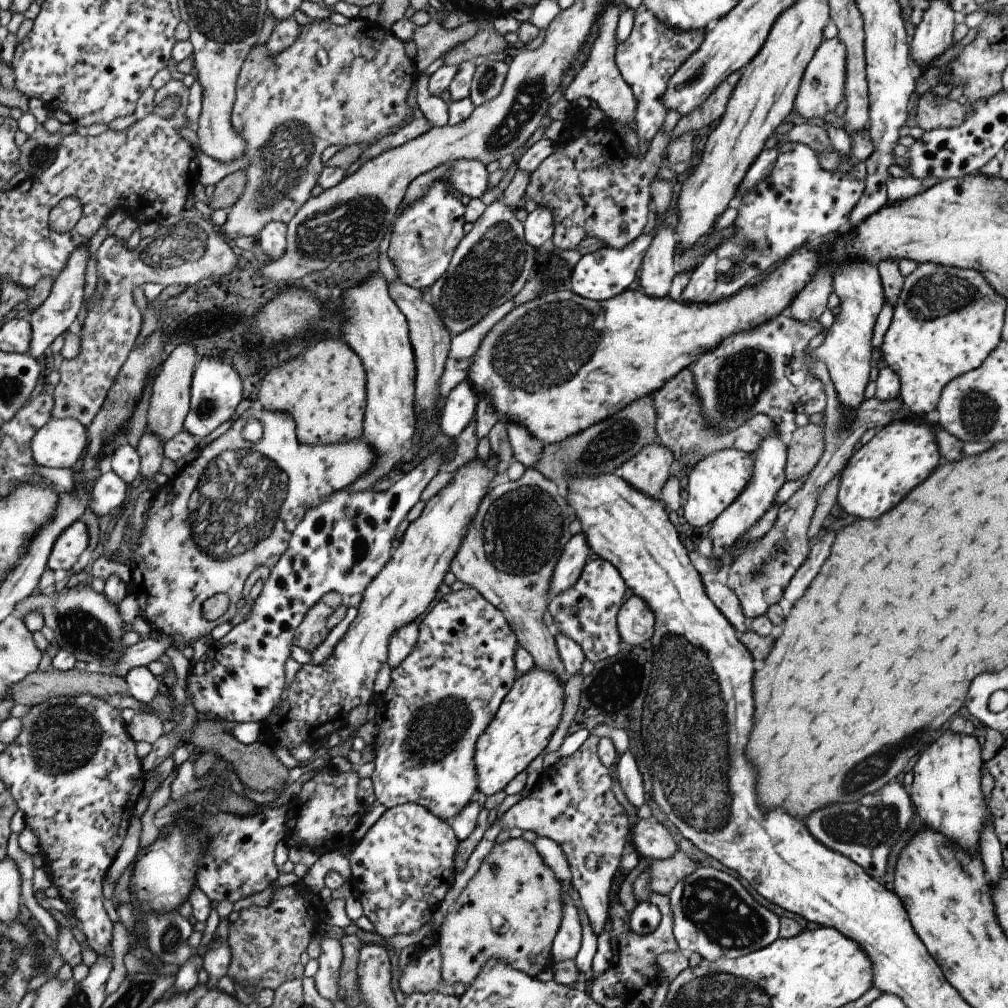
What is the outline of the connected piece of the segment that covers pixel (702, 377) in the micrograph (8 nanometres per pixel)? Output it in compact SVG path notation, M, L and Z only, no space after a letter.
M780 314L753 329L723 338L713 350L701 354L688 369L693 377L694 393L706 425L720 433L726 433L746 423L752 416L764 414L773 421L774 430L779 436L788 437L796 429L793 421L795 414L823 412L826 405L825 393L818 379L805 368L806 358L803 354L809 340L821 330L822 326L818 321L800 323Z

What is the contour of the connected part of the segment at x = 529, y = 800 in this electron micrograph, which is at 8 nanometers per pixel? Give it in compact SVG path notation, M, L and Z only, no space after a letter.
M589 735L573 754L561 757L552 766L543 769L530 793L485 829L482 838L468 857L465 867L455 871L453 884L449 886L447 894L431 915L433 926L427 931L427 937L435 936L437 928L443 924L448 914L449 906L455 902L471 875L479 868L480 860L494 845L495 836L505 828L531 830L537 837L550 838L562 848L570 868L571 886L579 896L589 926L596 937L603 932L609 918L609 889L625 846L628 828L627 814L611 793L612 783L608 768L599 760L596 753L599 739L597 736Z

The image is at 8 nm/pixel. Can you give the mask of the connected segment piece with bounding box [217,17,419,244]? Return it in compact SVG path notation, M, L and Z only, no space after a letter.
M356 17L349 20L344 26L335 26L328 19L311 19L309 24L305 24L305 26L299 25L299 34L297 34L295 42L291 46L287 46L283 52L275 54L273 58L269 58L265 52L267 50L265 50L264 44L253 47L246 54L236 78L235 98L230 112L231 128L235 134L238 134L244 140L245 152L243 152L243 156L249 160L249 166L243 169L245 178L247 178L247 184L245 184L243 192L239 194L237 202L229 210L226 210L227 218L225 218L225 223L217 228L231 244L233 238L240 236L247 238L252 236L255 238L257 232L268 222L279 221L286 223L293 218L295 212L299 210L299 206L310 197L309 192L317 183L317 176L319 176L319 172L324 167L321 164L319 155L327 146L341 145L344 147L354 144L373 144L382 137L399 130L401 121L407 116L412 116L413 112L406 104L406 97L419 73L413 65L412 59L407 58L403 42L375 22Z

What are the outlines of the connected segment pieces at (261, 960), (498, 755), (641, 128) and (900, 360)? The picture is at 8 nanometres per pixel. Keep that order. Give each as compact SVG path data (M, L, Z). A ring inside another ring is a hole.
M301 879L291 886L276 888L272 901L264 907L249 905L238 911L238 918L229 922L226 943L230 948L230 961L226 970L227 976L234 978L242 987L250 984L257 989L275 990L282 982L303 977L303 966L299 963L299 954L305 951L312 940L311 932L315 930L315 908L323 908L319 902L311 902L315 893Z
M533 665L528 671L515 677L491 722L474 744L477 792L483 794L483 798L504 790L507 782L524 771L529 762L543 752L561 720L562 706L563 684L551 671Z
M643 4L634 11L631 33L623 44L616 46L614 60L623 81L635 98L633 124L637 135L637 156L647 152L649 142L663 124L666 112L661 96L667 88L667 80L695 52L695 48L703 42L703 36L704 30L677 32L663 26Z
M921 263L903 279L879 350L899 379L901 404L913 416L933 415L943 386L977 368L999 344L1006 306L975 270Z

